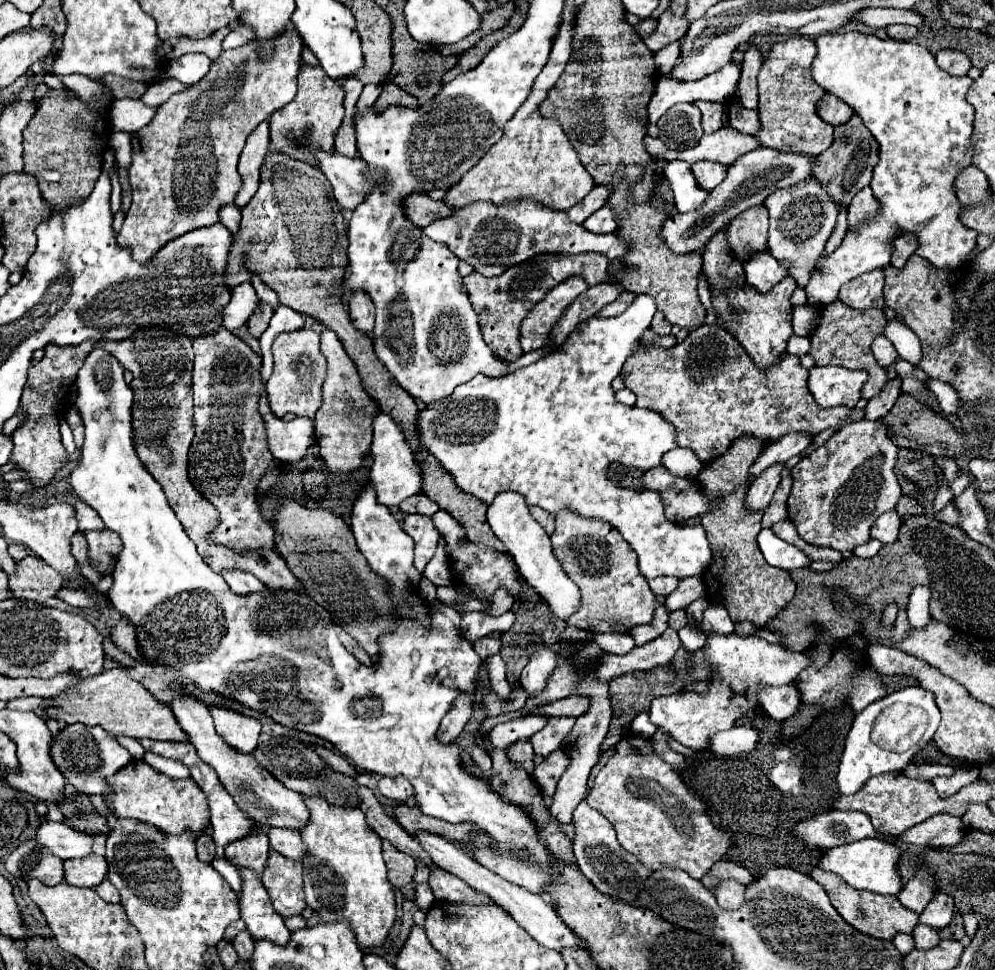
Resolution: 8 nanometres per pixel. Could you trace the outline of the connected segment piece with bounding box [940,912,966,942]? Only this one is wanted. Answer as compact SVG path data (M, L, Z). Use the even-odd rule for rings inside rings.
M956 912L952 922L940 930L940 936L942 938L954 938L954 940L960 940L960 942L966 942L966 932L964 932L964 926L962 926L962 914Z

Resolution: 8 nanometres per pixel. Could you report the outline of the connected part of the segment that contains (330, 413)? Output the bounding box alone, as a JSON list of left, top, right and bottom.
[316,330,378,474]

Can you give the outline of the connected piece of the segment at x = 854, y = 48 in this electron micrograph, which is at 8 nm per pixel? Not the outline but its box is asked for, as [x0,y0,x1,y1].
[792,32,976,336]

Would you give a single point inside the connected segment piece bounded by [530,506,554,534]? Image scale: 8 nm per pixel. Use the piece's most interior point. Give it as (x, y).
(542, 517)

